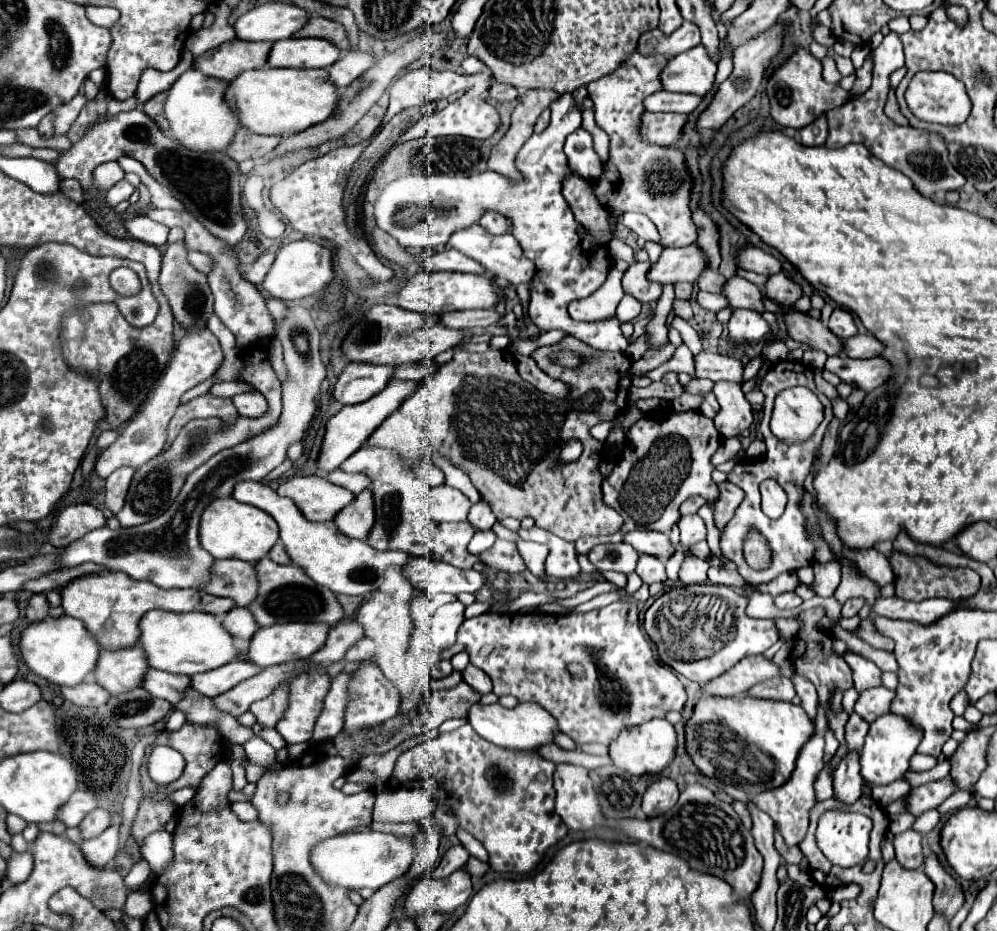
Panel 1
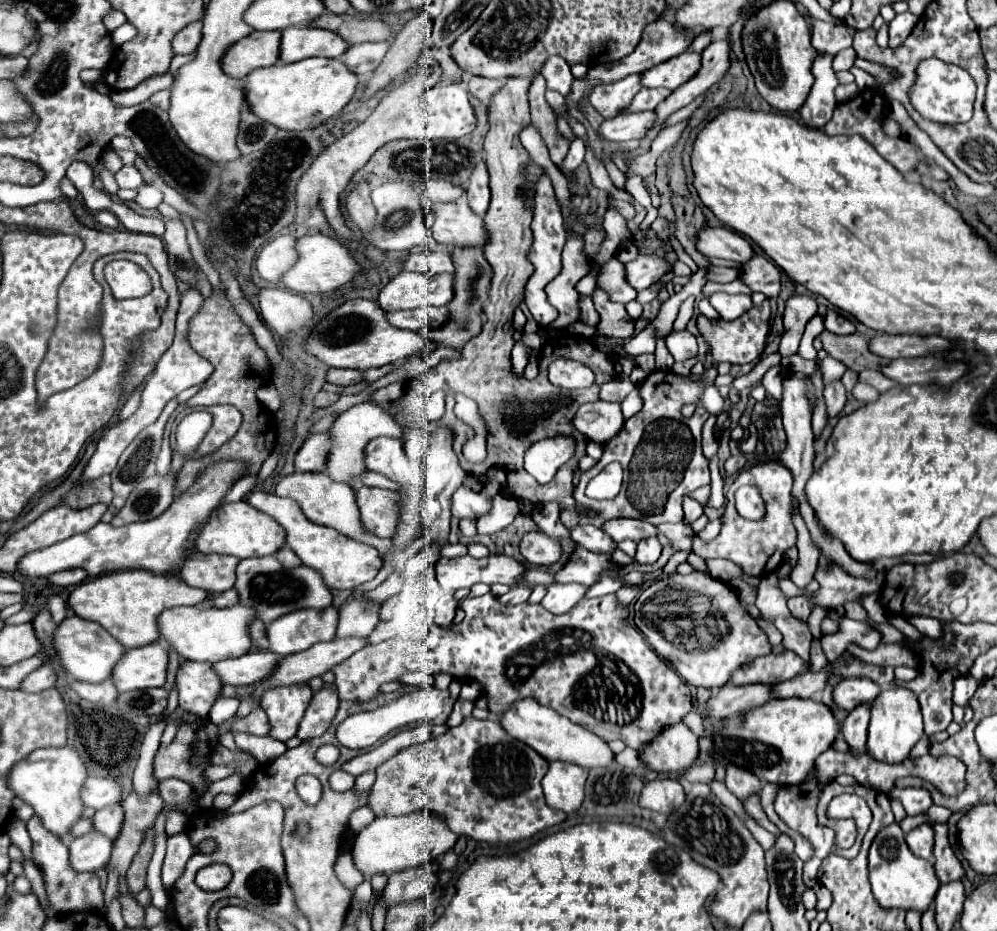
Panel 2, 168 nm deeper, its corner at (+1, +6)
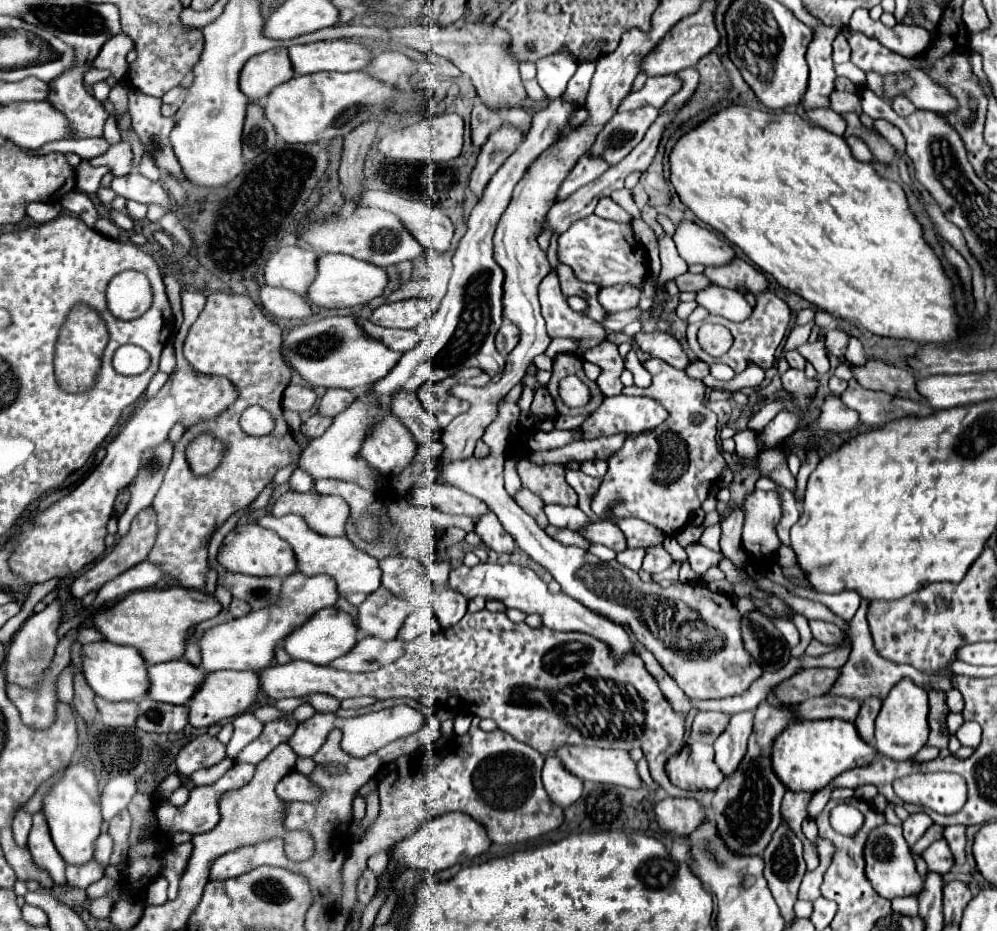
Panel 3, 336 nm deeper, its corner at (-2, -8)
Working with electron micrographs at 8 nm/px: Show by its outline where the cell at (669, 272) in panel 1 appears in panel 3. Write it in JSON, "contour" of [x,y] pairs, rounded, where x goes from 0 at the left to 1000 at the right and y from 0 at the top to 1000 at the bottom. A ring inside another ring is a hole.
{"contour":[[[606,308],[600,315],[600,323],[610,336],[640,330],[644,313],[640,308]]]}

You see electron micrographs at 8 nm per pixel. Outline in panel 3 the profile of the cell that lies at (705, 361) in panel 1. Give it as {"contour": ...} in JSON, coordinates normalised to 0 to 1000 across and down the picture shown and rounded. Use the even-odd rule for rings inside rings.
{"contour":[[[642,356],[636,360],[636,364],[646,379],[650,379],[654,383],[662,383],[678,396],[688,396],[692,392],[692,383],[688,381],[684,371],[672,358],[666,358],[666,356],[644,358]]]}

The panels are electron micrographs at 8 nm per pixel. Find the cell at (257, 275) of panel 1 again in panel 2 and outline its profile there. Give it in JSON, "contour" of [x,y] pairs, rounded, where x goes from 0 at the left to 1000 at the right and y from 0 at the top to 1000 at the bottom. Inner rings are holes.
{"contour":[[[280,252],[262,267],[256,280],[262,300],[270,304],[280,304],[282,295],[288,293],[298,282],[300,272],[296,267],[296,259],[298,257],[294,252]]]}

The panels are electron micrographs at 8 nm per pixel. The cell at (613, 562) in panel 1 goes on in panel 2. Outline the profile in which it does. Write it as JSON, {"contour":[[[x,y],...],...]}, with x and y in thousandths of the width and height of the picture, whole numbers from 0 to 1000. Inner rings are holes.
{"contour":[[[591,562],[573,566],[571,575],[577,583],[591,588],[591,592],[597,592],[597,594],[615,594],[617,592],[617,583],[609,577],[609,573]]]}

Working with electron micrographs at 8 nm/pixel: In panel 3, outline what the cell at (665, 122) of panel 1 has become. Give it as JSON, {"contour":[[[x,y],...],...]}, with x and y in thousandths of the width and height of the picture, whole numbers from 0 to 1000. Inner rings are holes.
{"contour":[[[586,166],[586,171],[582,171],[578,175],[578,179],[572,184],[572,188],[568,190],[568,194],[564,197],[562,205],[560,205],[560,216],[566,216],[570,209],[574,209],[578,203],[582,203],[584,199],[600,192],[612,177],[598,169],[598,166]]]}

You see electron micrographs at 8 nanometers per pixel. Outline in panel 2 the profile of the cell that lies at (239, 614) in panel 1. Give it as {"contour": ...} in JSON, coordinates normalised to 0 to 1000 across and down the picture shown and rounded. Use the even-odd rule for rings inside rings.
{"contour":[[[262,665],[254,667],[252,671],[252,684],[258,693],[268,693],[268,678],[266,678],[266,669]]]}

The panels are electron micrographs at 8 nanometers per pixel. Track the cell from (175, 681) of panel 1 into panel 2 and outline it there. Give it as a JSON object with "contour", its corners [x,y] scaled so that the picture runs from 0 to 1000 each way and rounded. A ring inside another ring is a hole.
{"contour":[[[188,710],[178,721],[180,759],[198,770],[208,770],[218,753],[224,734],[212,712]]]}

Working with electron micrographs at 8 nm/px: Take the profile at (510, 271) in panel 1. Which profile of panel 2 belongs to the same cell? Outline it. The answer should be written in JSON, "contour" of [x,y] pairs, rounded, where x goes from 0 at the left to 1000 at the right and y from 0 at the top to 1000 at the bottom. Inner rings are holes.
{"contour":[[[422,209],[422,218],[432,237],[432,246],[438,261],[444,263],[486,263],[486,244],[482,231],[474,229],[464,214],[456,218],[434,218],[428,209]]]}

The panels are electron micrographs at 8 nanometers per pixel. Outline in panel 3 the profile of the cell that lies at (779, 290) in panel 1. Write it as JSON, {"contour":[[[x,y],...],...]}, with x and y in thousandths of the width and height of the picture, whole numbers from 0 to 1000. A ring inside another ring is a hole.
{"contour":[[[738,276],[734,282],[730,282],[726,287],[708,287],[706,295],[722,308],[738,310],[742,315],[752,313],[752,315],[760,317],[762,313],[770,313],[768,295],[742,276]]]}

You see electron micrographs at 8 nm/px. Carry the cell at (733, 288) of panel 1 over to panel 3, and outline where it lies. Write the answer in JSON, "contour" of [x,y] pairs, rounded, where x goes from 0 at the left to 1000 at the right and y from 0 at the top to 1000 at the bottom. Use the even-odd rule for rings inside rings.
{"contour":[[[686,293],[678,298],[678,306],[682,313],[704,313],[706,308],[712,308],[714,302],[708,300],[708,295],[696,295],[696,293]]]}

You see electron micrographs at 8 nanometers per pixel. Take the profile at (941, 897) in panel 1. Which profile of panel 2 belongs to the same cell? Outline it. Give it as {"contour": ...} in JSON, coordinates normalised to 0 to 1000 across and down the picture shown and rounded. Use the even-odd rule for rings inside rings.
{"contour":[[[938,884],[936,886],[938,890],[938,938],[942,942],[944,948],[952,948],[952,946],[958,946],[958,944],[964,944],[966,942],[966,931],[964,931],[964,925],[958,921],[954,908],[952,908],[952,901],[950,901],[950,884]]]}

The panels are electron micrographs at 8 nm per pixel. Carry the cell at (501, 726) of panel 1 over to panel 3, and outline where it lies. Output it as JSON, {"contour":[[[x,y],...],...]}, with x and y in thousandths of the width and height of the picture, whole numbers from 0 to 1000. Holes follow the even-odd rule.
{"contour":[[[562,802],[560,809],[556,809],[564,824],[574,828],[574,832],[582,835],[584,839],[598,839],[598,841],[614,841],[614,843],[624,843],[638,847],[642,845],[642,835],[638,830],[638,820],[632,815],[630,807],[614,807],[614,805],[600,805],[600,802]]]}

